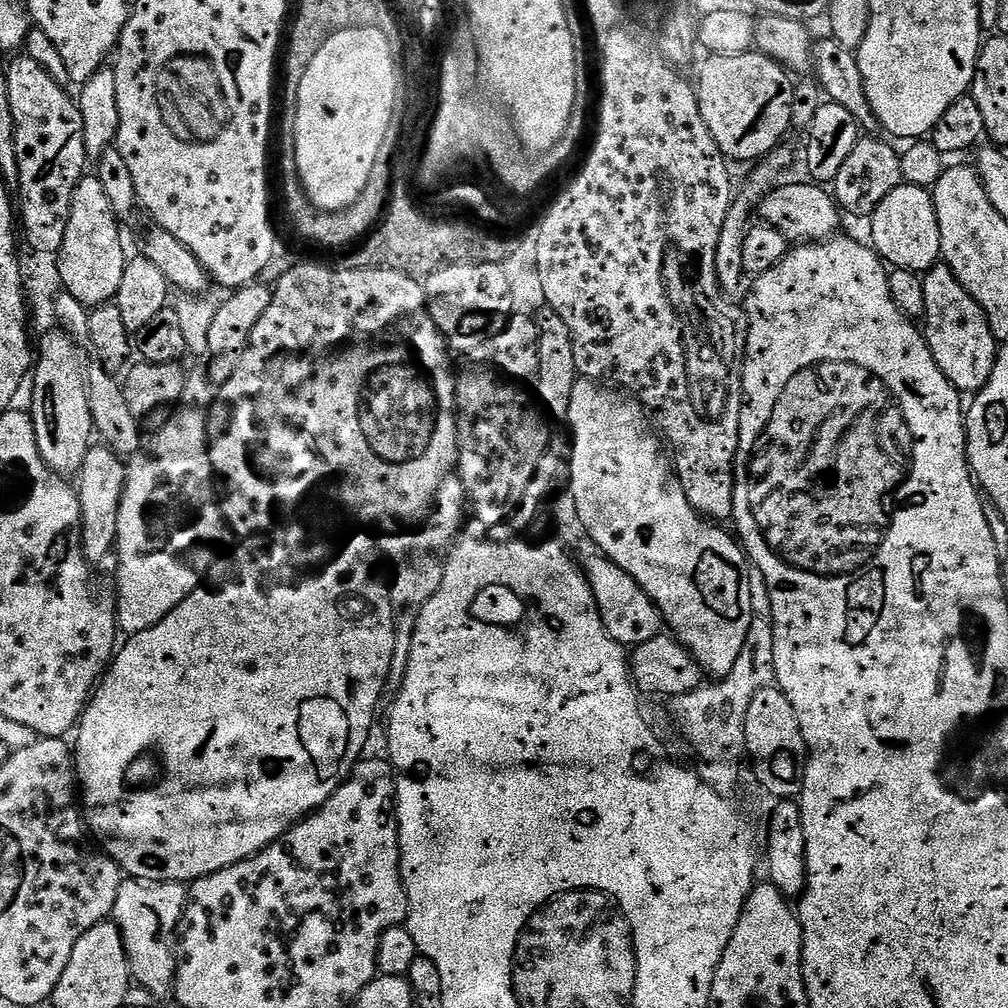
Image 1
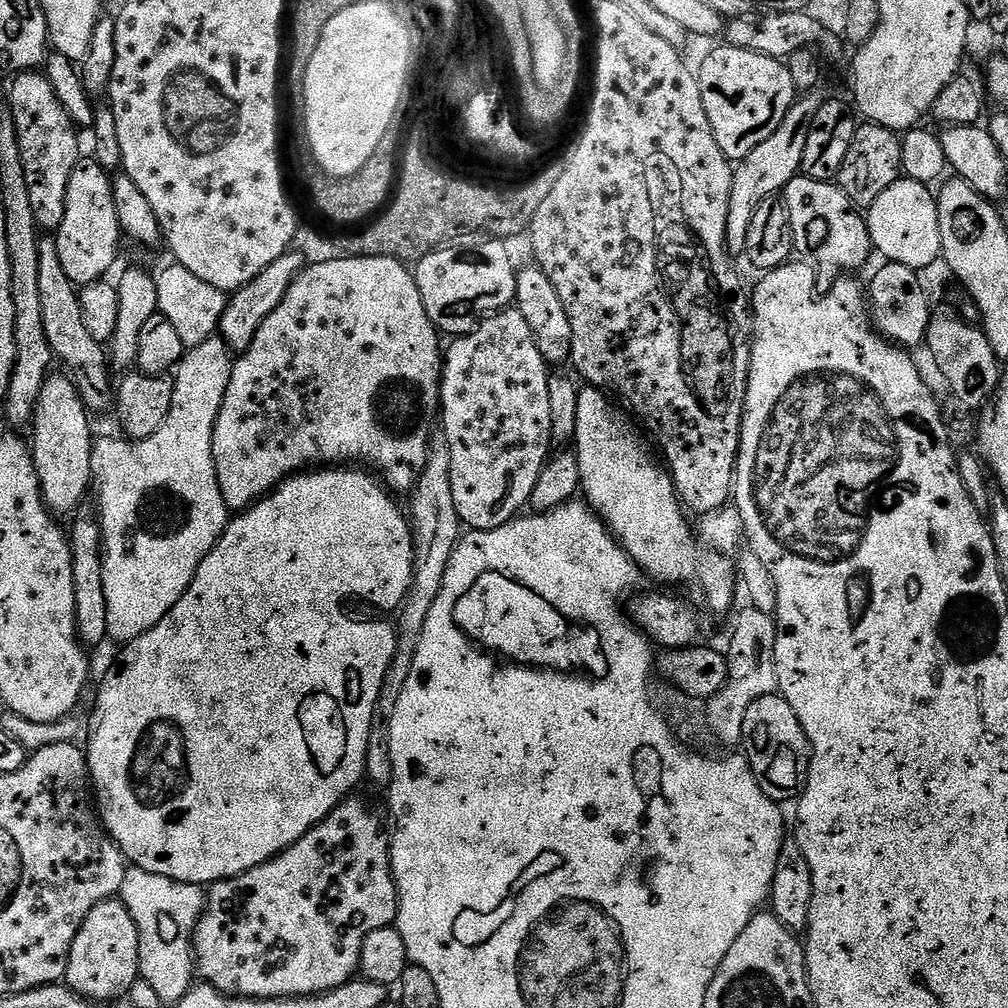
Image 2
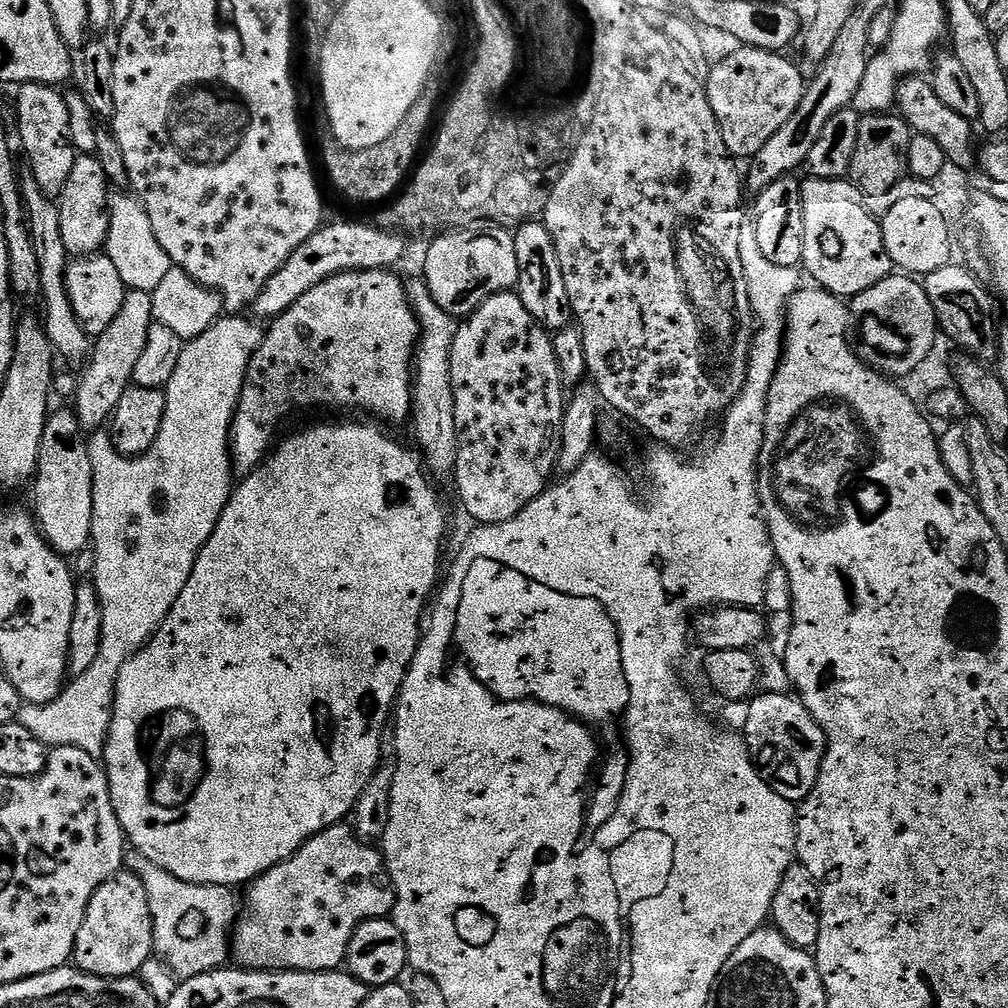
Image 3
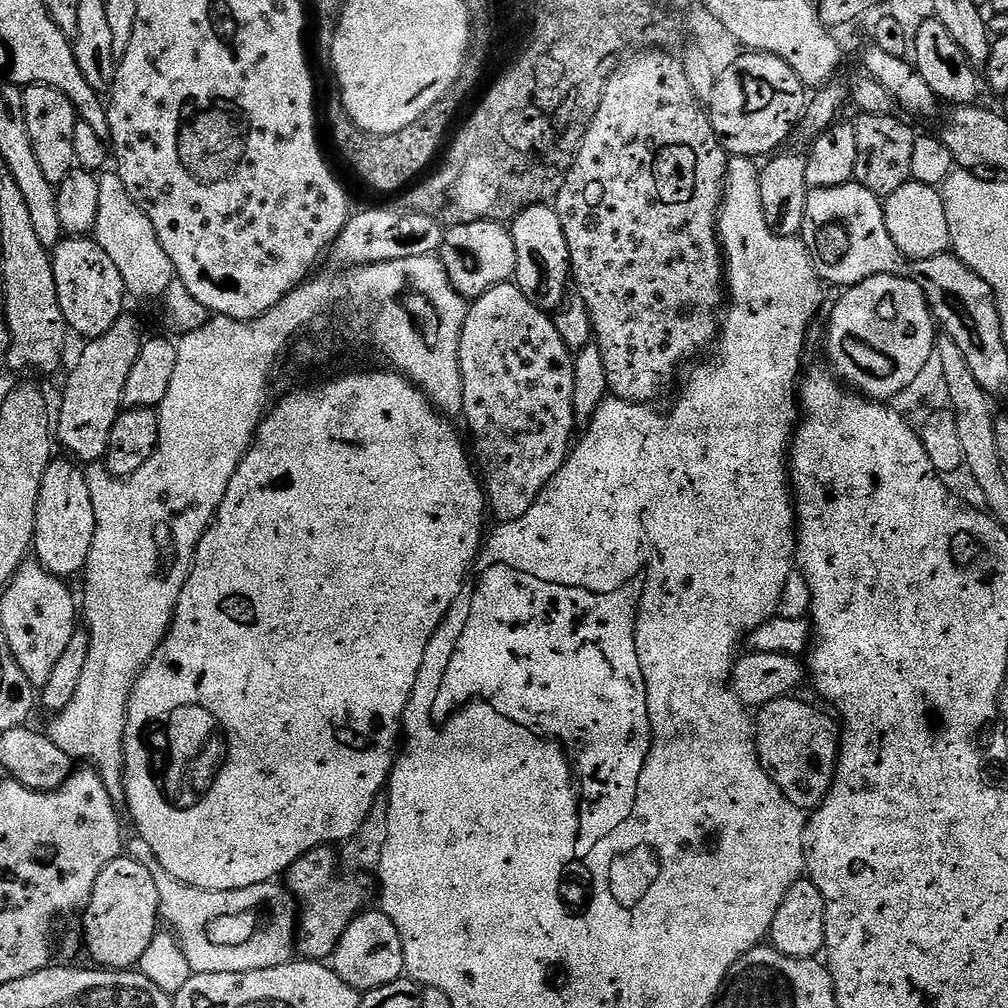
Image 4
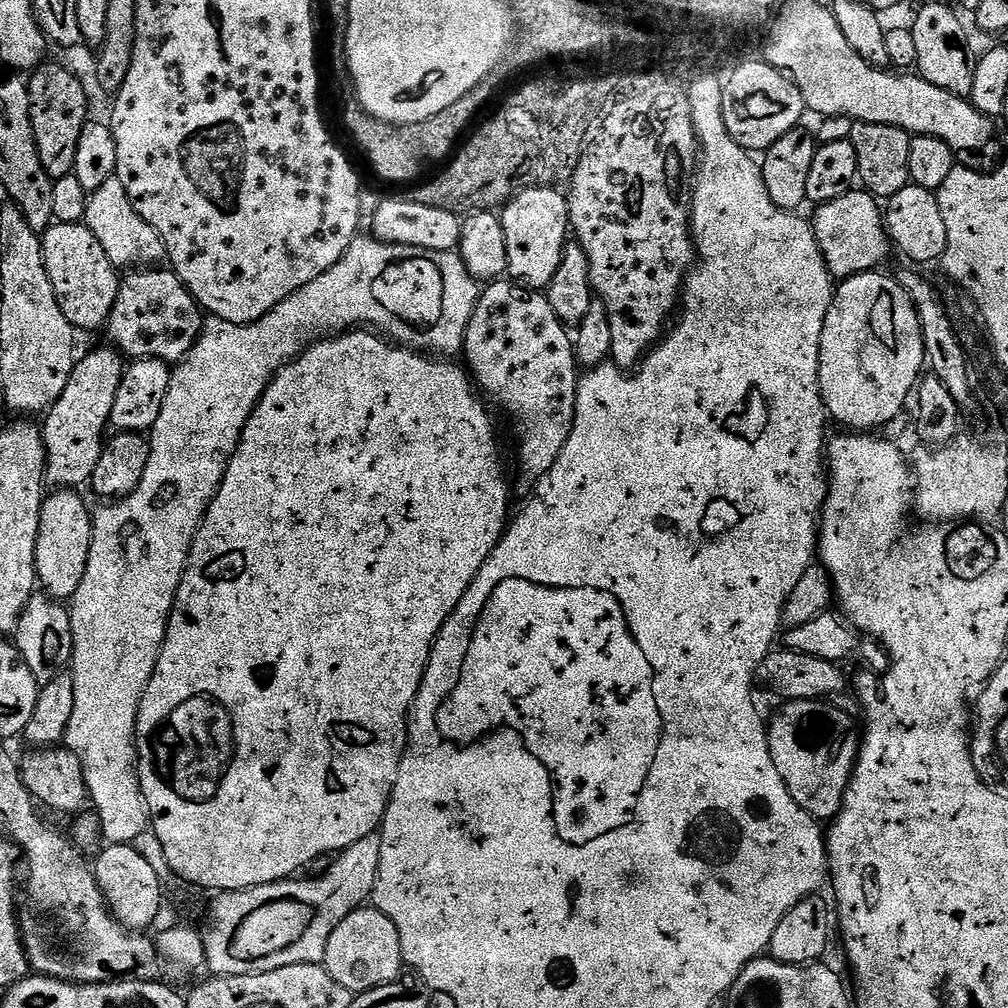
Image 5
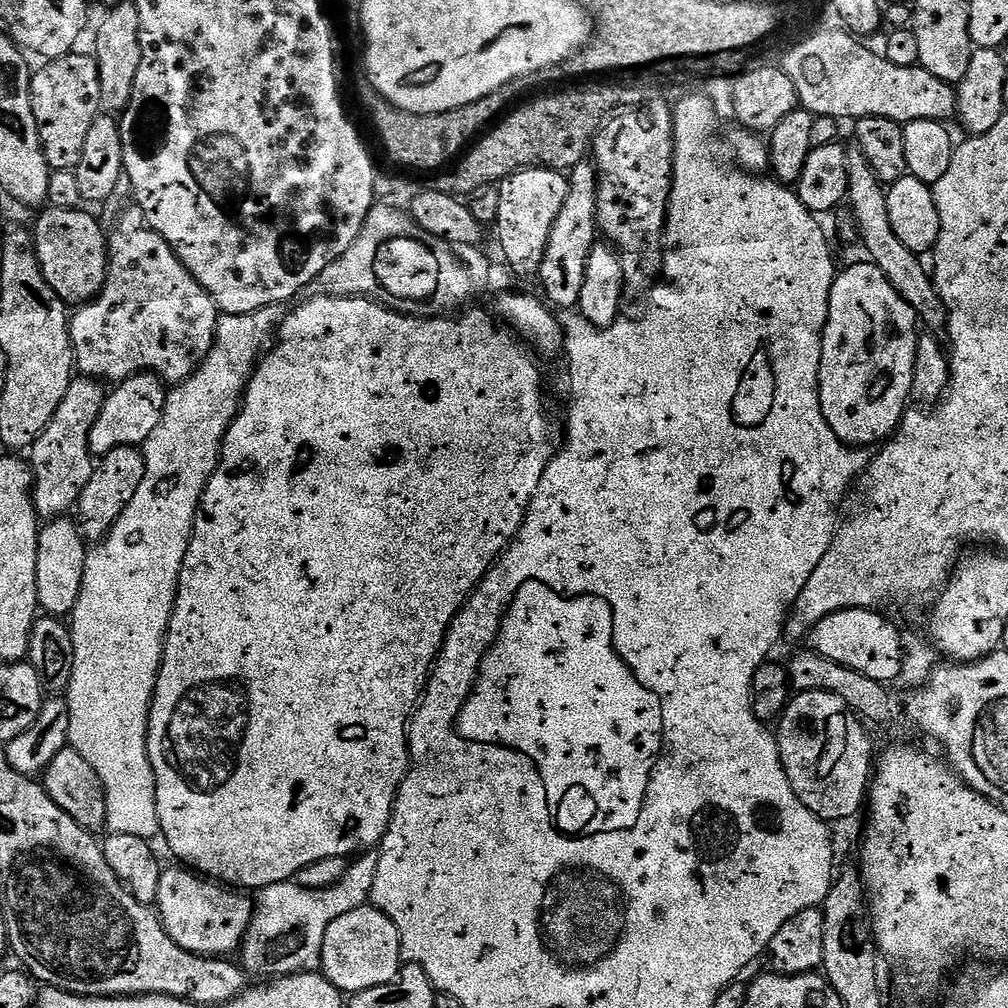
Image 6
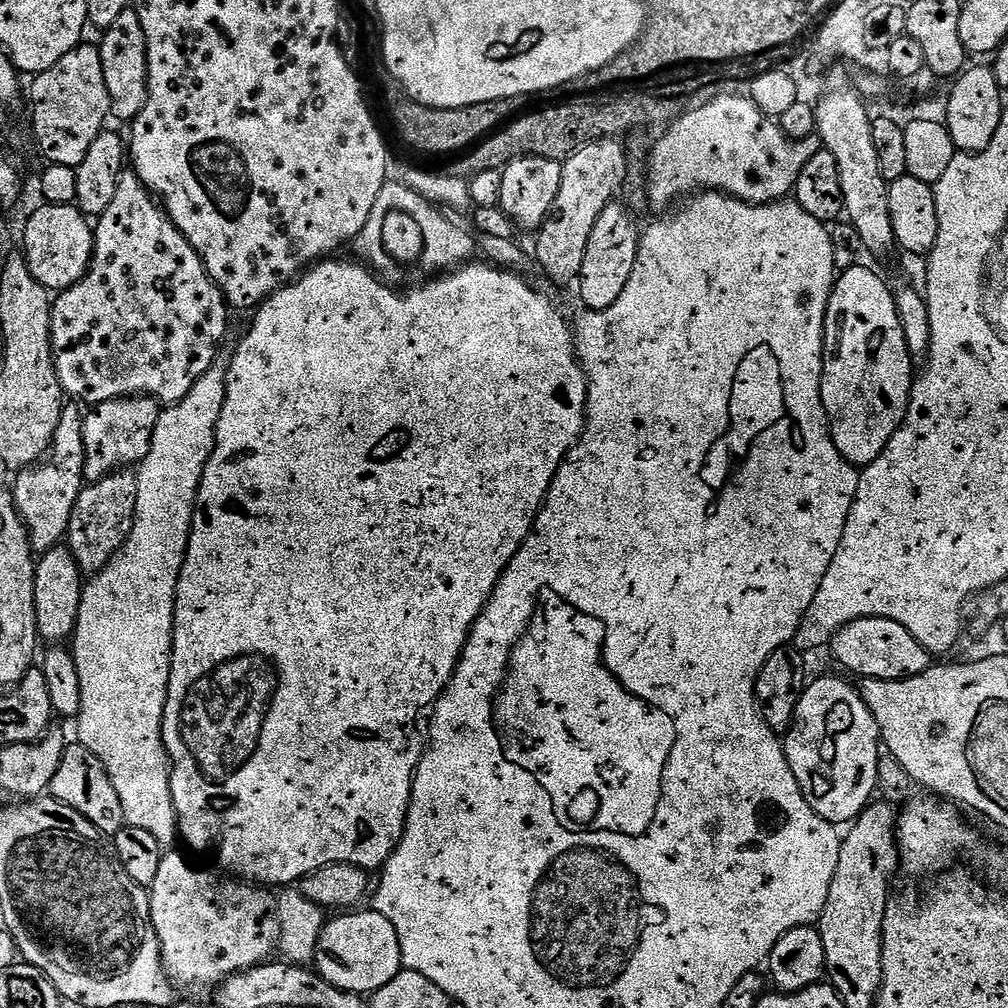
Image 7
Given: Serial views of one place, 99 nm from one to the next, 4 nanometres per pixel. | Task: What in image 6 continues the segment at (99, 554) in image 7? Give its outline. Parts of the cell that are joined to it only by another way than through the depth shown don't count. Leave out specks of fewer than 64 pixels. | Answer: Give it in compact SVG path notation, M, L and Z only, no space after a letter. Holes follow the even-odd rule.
M122 446L99 457L98 463L93 467L90 482L86 482L86 490L82 490L80 501L74 509L85 541L99 542L107 538L114 522L118 522L122 510L130 506L130 498L138 494L138 486L142 486L145 474L146 462L139 447Z

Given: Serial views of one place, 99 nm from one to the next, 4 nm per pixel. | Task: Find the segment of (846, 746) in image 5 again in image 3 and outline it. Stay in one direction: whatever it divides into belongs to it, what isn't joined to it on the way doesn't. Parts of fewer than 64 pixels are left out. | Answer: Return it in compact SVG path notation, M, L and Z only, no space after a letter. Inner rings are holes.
M765 691L763 694L753 695L747 701L746 707L748 707L748 713L744 716L742 735L748 746L748 753L752 755L752 762L760 771L760 777L774 791L782 794L782 798L793 802L804 801L818 782L818 774L824 761L824 752L828 749L828 740L824 736L822 726L818 726L818 722L814 722L810 710L806 710L804 703L792 694Z

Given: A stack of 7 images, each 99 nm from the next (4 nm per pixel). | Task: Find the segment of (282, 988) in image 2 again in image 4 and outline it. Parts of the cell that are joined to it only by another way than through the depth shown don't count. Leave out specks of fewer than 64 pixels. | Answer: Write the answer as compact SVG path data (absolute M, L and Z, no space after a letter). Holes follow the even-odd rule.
M331 847L315 848L312 852L307 852L298 862L294 862L286 873L286 888L294 897L298 905L298 952L301 957L317 962L324 962L331 957L332 951L338 946L342 934L350 926L350 922L355 916L359 916L365 911L364 892L352 880L343 880L336 873L338 868L338 856Z

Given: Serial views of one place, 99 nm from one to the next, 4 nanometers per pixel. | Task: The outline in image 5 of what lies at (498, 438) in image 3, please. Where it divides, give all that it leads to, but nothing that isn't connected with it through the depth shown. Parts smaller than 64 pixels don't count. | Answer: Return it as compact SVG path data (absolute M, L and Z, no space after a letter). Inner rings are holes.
M501 278L489 283L481 291L480 300L464 335L462 356L463 359L468 359L466 368L477 389L493 405L496 403L502 411L509 412L516 419L520 468L529 476L529 481L539 480L546 474L546 470L550 470L550 466L554 466L554 462L558 462L558 454L562 454L574 422L578 363L569 329L558 318L558 314L554 314L543 291L526 288L511 279Z

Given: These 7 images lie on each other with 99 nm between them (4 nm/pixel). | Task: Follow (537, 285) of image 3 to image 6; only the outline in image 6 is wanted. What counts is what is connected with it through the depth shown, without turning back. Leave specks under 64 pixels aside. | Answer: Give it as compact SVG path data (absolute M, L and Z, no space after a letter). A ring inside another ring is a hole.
M524 168L513 176L507 176L498 185L498 214L494 231L500 248L504 251L504 260L520 276L539 273L542 262L546 258L546 246L550 242L550 230L554 226L554 218L558 218L562 210L562 202L566 202L568 193L568 176L554 168Z

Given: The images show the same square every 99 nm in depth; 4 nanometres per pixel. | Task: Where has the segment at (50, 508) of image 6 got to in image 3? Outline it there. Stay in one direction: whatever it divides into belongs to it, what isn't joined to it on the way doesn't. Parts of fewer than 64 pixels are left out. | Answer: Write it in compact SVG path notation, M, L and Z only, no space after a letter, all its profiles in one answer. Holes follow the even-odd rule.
M125 291L122 310L118 318L110 322L110 327L95 337L92 355L83 365L84 377L80 380L80 389L76 392L74 411L80 427L85 430L100 430L112 419L112 411L122 402L122 394L132 384L134 366L138 366L138 357L146 347L146 334L150 334L152 317L152 293Z

